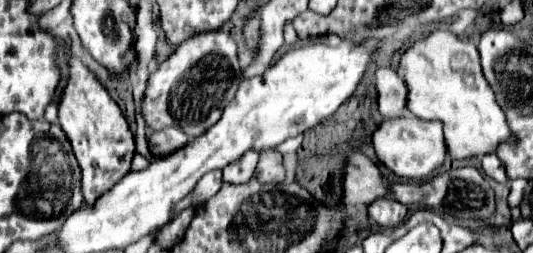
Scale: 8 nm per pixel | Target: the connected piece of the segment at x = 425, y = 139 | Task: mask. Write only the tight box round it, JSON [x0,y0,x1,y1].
[372,114,446,180]

